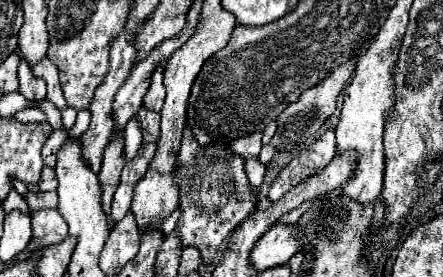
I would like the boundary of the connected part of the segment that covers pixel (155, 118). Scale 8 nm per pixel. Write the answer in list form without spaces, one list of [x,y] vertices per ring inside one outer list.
[[[141,106],[139,108],[139,112],[133,116],[137,122],[139,122],[139,126],[141,126],[141,132],[143,132],[143,144],[145,142],[159,142],[159,118],[161,118],[161,114],[159,112],[153,112],[153,110],[149,110],[149,108],[145,108],[145,106]]]

